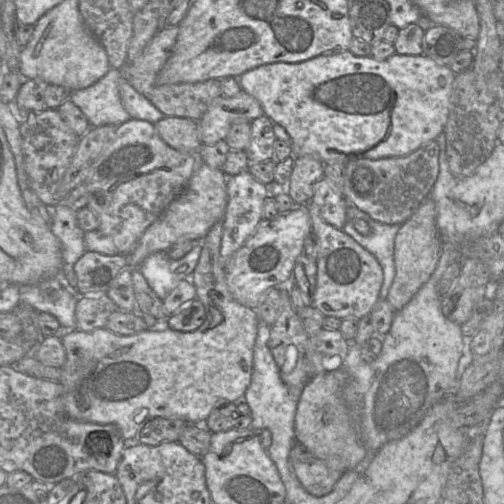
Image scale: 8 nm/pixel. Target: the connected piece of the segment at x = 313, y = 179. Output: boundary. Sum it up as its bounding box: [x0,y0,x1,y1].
[287,156,325,204]

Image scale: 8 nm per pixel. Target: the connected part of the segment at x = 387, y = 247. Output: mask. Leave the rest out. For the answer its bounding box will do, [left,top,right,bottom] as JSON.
[343,202,401,300]

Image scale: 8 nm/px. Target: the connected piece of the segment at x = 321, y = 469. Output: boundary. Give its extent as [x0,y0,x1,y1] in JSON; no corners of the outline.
[290,442,343,497]

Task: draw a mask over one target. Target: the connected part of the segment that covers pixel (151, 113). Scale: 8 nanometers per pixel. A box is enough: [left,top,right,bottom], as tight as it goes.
[119,80,166,124]

